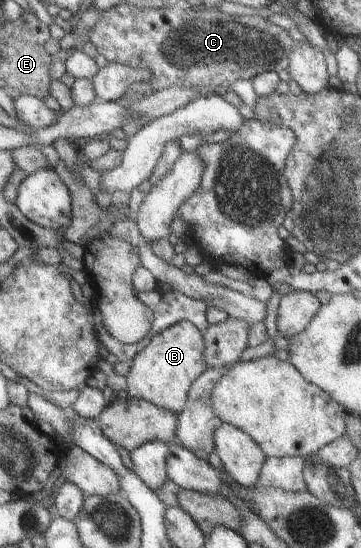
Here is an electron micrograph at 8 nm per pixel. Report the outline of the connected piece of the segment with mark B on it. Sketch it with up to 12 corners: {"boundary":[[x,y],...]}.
{"boundary":[[201,330],[156,333],[132,358],[127,397],[177,415],[206,370]]}

